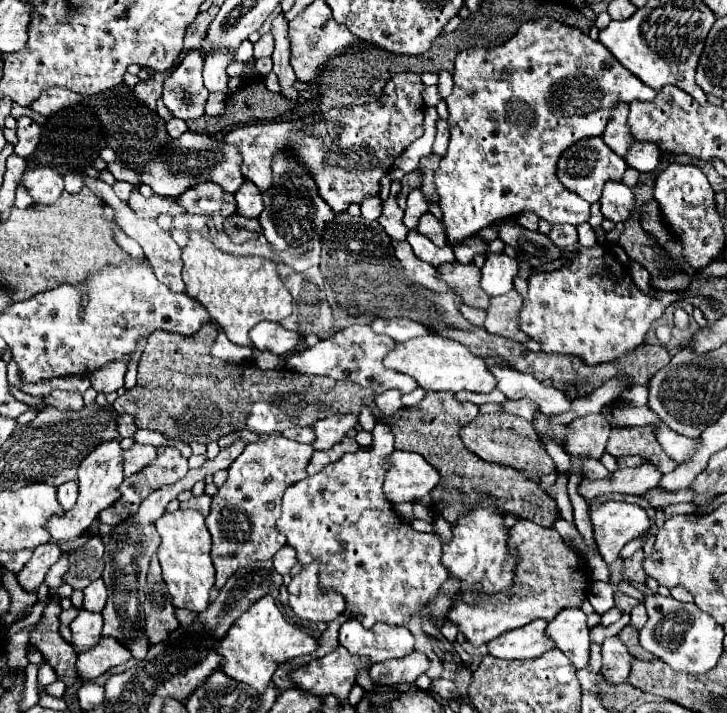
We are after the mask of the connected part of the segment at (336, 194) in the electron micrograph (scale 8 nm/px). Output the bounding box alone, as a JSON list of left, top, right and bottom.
[225,74,425,212]

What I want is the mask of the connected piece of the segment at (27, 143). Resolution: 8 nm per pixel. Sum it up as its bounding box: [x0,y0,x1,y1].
[15,116,41,158]

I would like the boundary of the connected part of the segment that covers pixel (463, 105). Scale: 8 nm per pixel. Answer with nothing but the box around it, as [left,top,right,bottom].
[435,20,655,244]

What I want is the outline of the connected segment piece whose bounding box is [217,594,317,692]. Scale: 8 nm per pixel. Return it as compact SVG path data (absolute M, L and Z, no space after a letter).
M269 594L259 598L247 612L243 612L217 646L217 652L221 654L221 670L229 678L249 684L259 692L267 688L273 672L281 664L297 656L311 654L315 650L317 650L317 640L311 634L307 634L303 628L289 624L281 614L281 610L277 608L275 598Z

